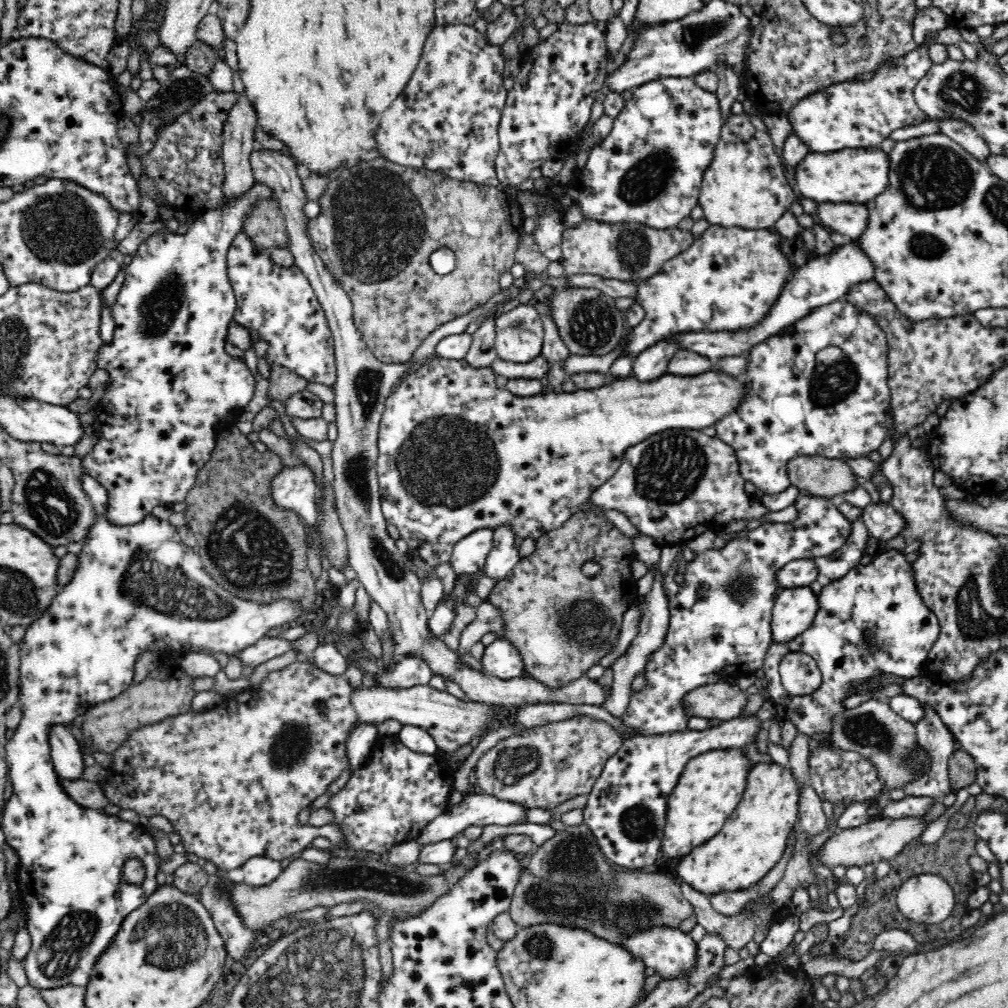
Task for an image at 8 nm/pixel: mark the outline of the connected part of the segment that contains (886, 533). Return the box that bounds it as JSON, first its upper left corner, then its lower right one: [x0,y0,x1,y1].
[863,504,905,542]

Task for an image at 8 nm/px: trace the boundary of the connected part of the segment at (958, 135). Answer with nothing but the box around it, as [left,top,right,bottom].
[934,118,991,163]

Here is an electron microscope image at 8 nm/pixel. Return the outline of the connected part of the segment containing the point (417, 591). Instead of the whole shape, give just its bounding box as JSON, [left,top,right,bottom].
[250,149,611,708]

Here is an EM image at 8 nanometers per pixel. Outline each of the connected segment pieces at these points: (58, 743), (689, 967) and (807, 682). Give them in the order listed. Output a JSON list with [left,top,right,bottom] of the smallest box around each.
[[49,725,84,780],[623,927,698,980],[780,652,822,695]]

